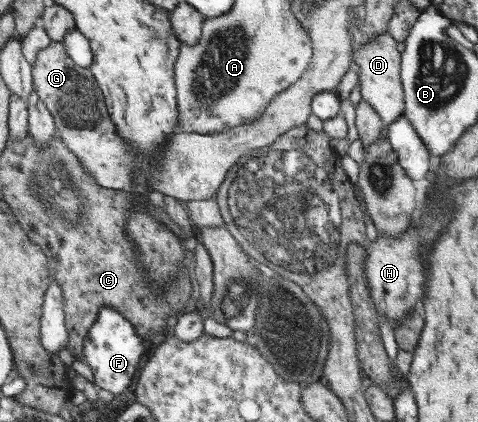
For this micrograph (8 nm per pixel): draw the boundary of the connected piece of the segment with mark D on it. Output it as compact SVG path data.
M389 34L377 36L369 42L361 44L360 48L353 52L352 59L358 65L357 86L361 99L365 101L373 111L379 115L379 118L386 124L393 122L403 109L403 91L401 90L401 81L399 80L400 54L398 48L395 48L396 41Z

